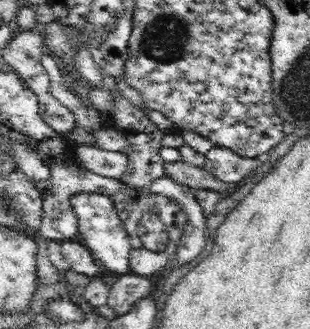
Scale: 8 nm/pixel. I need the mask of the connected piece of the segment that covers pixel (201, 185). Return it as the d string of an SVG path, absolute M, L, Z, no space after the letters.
M183 161L165 162L163 171L174 182L196 190L207 188L208 190L218 190L225 194L237 185L236 183L230 184L216 178L204 167L189 165Z

